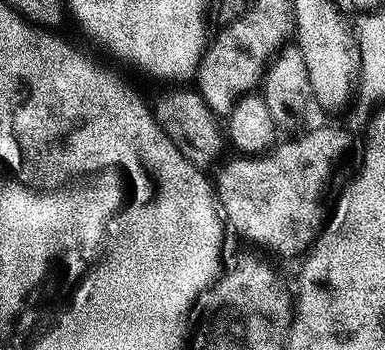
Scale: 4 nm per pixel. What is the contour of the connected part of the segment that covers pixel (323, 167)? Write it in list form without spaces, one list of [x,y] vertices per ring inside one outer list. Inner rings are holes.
[[[318,126],[291,142],[279,141],[269,152],[261,156],[234,156],[216,178],[216,201],[225,221],[242,238],[255,242],[258,246],[267,246],[274,254],[282,258],[294,258],[305,255],[314,245],[324,225],[322,197],[326,194],[326,185],[338,166],[338,161],[350,150],[350,134],[338,126]]]

